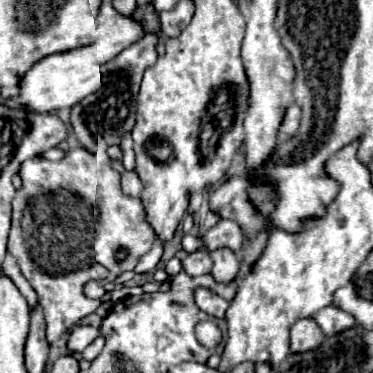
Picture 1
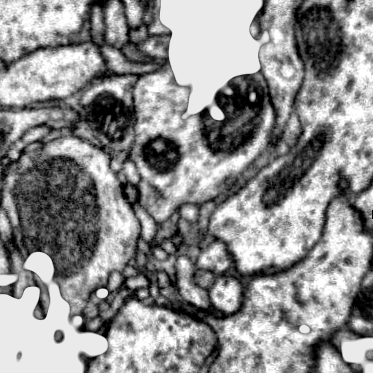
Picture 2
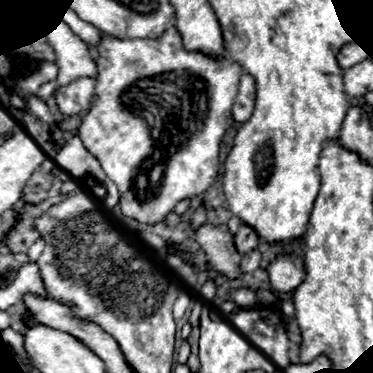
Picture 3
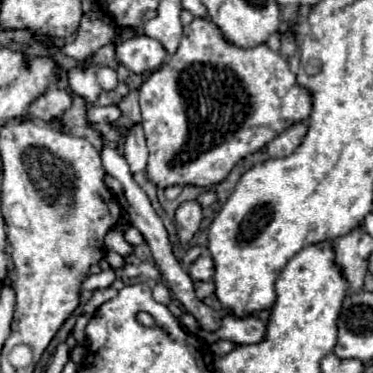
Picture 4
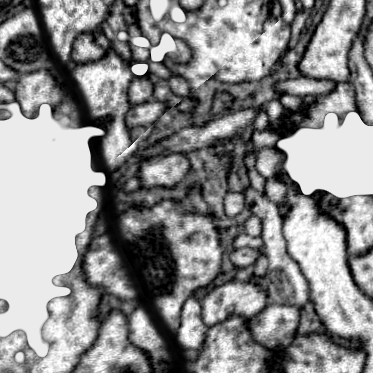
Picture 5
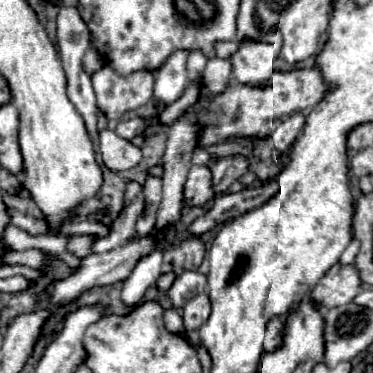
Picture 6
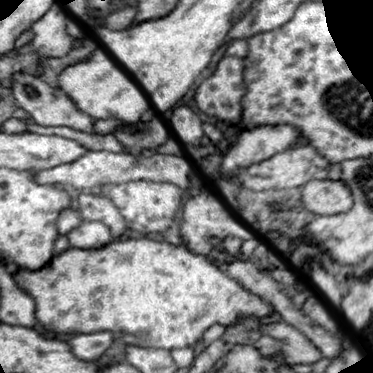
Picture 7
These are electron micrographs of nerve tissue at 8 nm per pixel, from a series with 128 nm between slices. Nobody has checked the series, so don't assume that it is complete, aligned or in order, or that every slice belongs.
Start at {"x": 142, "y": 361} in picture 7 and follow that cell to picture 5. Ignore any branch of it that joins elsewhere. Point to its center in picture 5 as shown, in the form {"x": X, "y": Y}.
{"x": 37, "y": 95}

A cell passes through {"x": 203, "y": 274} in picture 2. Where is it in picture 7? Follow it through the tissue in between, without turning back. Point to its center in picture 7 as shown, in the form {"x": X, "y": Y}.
{"x": 93, "y": 235}

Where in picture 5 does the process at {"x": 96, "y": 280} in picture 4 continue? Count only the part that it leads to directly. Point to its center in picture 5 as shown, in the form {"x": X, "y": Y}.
{"x": 304, "y": 86}

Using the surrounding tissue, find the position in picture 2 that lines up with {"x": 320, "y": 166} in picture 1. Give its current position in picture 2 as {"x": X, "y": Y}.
{"x": 318, "y": 175}

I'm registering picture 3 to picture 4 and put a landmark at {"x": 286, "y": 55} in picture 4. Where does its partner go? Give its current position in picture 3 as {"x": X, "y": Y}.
{"x": 205, "y": 34}

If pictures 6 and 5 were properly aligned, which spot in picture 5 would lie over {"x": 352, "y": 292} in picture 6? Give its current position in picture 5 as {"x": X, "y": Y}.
{"x": 31, "y": 75}

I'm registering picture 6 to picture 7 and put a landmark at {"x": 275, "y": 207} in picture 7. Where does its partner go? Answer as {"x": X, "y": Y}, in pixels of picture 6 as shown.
{"x": 241, "y": 114}

